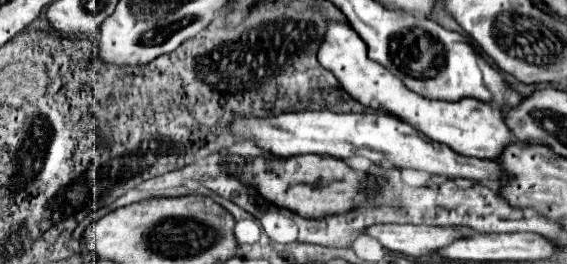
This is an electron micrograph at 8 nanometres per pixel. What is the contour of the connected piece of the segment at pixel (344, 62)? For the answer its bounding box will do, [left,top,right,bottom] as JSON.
[318,19,514,161]

